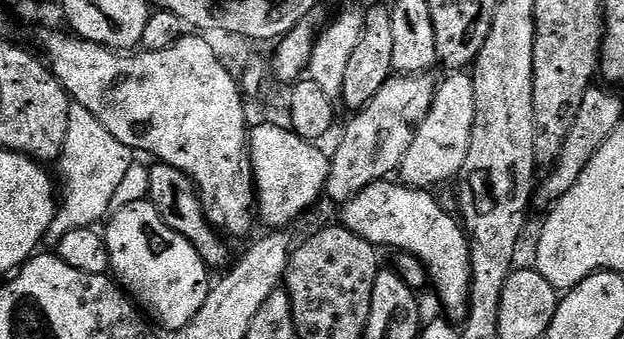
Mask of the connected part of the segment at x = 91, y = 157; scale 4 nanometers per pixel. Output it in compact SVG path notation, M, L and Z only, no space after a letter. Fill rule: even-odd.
M78 103L70 104L67 139L64 142L64 149L61 150L61 157L57 163L61 171L61 179L59 175L61 186L59 206L55 217L51 221L51 225L48 226L47 233L44 234L42 246L46 250L54 250L63 237L71 233L72 230L96 226L100 220L101 223L108 216L115 190L117 190L124 176L126 176L128 169L134 164L135 155L129 147L112 137L107 129L103 129L103 125L99 124L95 117L87 109L84 109L83 106Z

